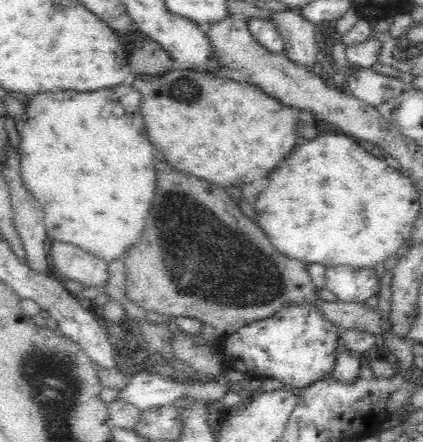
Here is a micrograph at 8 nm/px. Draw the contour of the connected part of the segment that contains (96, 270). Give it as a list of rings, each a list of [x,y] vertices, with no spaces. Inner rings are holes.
[[[48,237],[47,246],[52,256],[51,263],[64,279],[75,280],[87,287],[100,287],[109,279],[108,264],[104,260],[77,248]]]

